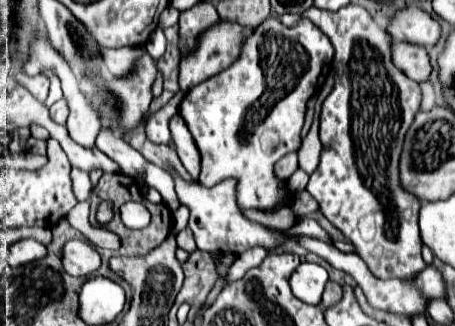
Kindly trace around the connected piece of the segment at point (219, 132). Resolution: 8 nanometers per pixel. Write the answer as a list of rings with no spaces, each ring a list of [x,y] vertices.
[[[268,17],[262,25],[258,25],[254,35],[244,43],[238,63],[222,71],[222,75],[192,87],[192,91],[186,93],[184,101],[180,103],[180,115],[186,121],[202,155],[202,173],[198,181],[210,187],[226,177],[236,177],[238,205],[242,209],[272,209],[276,205],[288,203],[290,191],[286,189],[286,183],[274,177],[272,167],[282,155],[298,151],[302,141],[300,133],[304,127],[306,103],[318,93],[318,81],[326,79],[332,57],[334,47],[330,39],[308,19],[300,19],[296,27],[286,27],[278,19]]]

